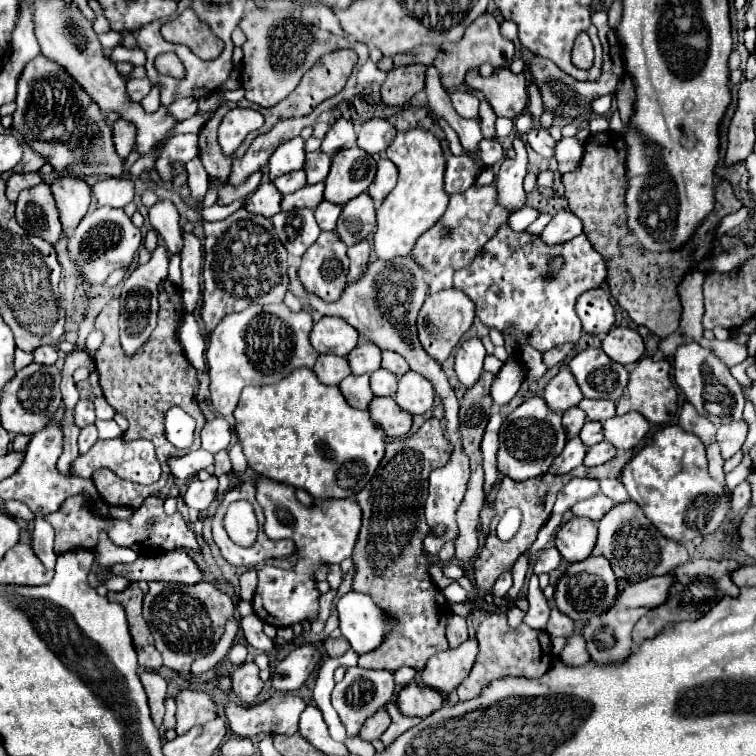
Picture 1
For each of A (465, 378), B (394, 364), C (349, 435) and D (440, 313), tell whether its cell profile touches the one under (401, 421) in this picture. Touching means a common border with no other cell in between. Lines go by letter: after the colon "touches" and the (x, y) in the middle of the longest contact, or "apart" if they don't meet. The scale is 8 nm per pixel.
A: apart
B: apart
C: touches (376, 422)
D: apart

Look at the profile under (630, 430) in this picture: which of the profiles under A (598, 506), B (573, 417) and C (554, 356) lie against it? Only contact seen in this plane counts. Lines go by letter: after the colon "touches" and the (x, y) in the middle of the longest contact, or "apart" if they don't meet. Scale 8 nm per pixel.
A: apart
B: apart
C: apart

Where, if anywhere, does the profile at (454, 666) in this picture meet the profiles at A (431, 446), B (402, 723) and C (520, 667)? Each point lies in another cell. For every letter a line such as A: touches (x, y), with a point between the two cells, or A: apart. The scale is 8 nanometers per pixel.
A: touches (432, 656)
B: apart
C: touches (471, 667)

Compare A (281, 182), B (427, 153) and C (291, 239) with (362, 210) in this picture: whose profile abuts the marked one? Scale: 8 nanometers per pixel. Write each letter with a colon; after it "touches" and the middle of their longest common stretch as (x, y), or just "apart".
A: apart
B: touches (376, 219)
C: apart

